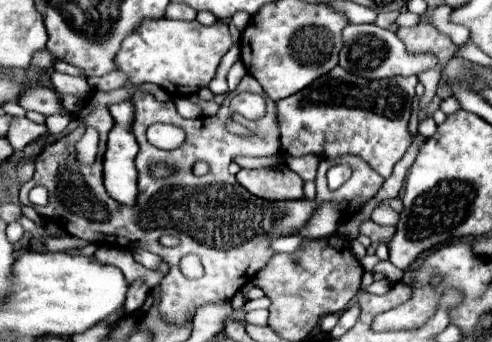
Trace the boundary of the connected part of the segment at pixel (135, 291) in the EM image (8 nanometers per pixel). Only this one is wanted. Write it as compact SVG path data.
M137 280L132 284L126 294L124 307L129 314L139 310L144 304L150 289L141 281Z

